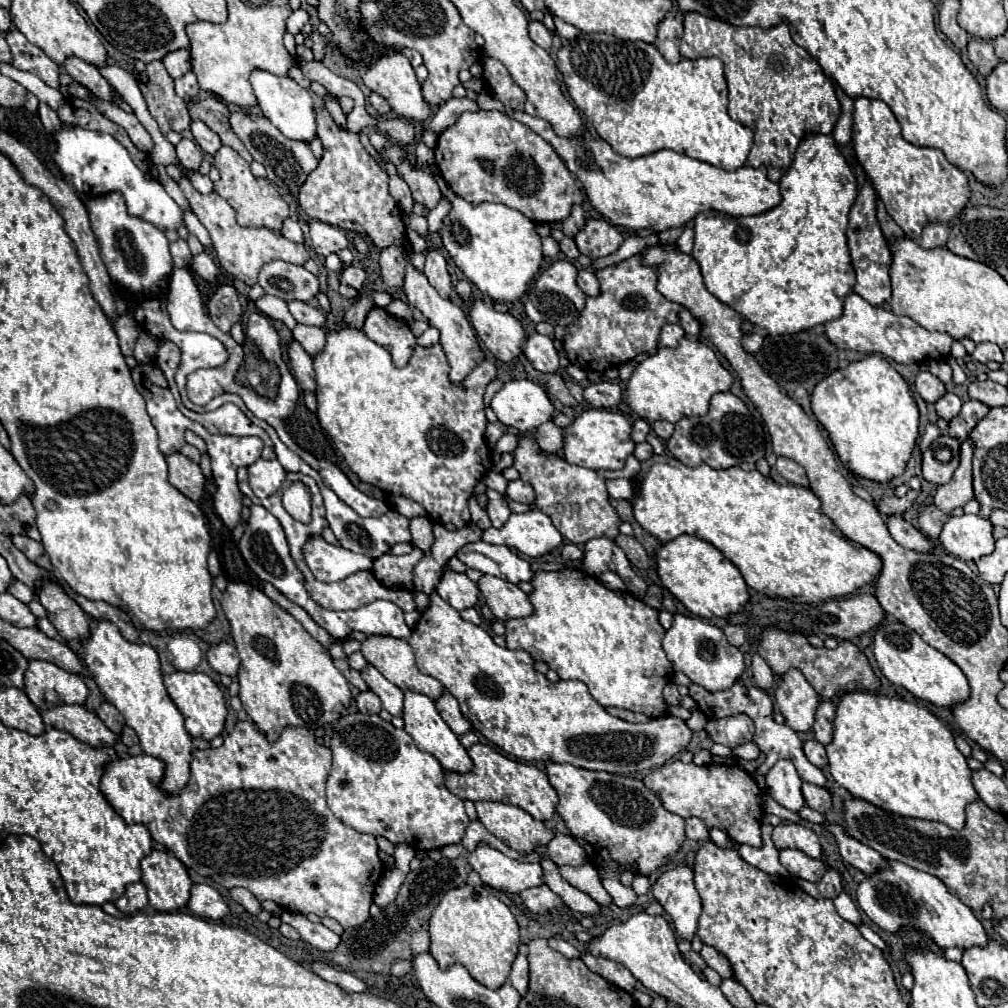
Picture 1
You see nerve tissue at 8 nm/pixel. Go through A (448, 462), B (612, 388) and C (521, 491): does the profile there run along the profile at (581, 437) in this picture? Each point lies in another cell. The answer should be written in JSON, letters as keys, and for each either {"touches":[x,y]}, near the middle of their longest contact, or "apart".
{"A":"apart","B":{"touches":[603,408]},"C":"apart"}

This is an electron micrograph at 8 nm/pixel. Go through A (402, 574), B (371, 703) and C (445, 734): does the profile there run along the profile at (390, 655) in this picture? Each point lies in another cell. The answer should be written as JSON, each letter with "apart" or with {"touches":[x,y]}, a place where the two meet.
{"A":"apart","B":"apart","C":{"touches":[420,693]}}

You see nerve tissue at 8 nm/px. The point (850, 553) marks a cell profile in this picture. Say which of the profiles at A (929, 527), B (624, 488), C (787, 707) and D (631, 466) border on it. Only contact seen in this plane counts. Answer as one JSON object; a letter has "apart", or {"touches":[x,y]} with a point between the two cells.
{"A":"apart","B":{"touches":[635,490]},"C":"apart","D":{"touches":[639,471]}}

